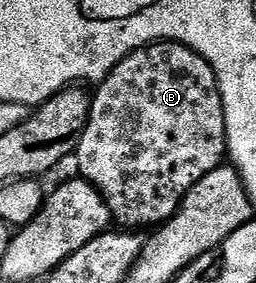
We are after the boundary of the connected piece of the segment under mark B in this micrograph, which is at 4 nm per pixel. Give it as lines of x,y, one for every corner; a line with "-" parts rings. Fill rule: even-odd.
155,41
152,45
145,45
142,49
137,49
129,53
97,86
98,90
93,90
90,103
90,114
86,130
78,138
76,158
78,157
77,176
86,181
106,200
106,206
110,208
110,216
115,226
126,231
142,231
145,225
158,227
170,220
178,212
182,201
188,195
190,188
204,175
208,175
223,164
227,156
226,151
226,124
224,123
224,107
222,106
222,96
218,90
218,80
214,74
214,68
206,61
205,57
192,51
187,45
182,45
179,41

